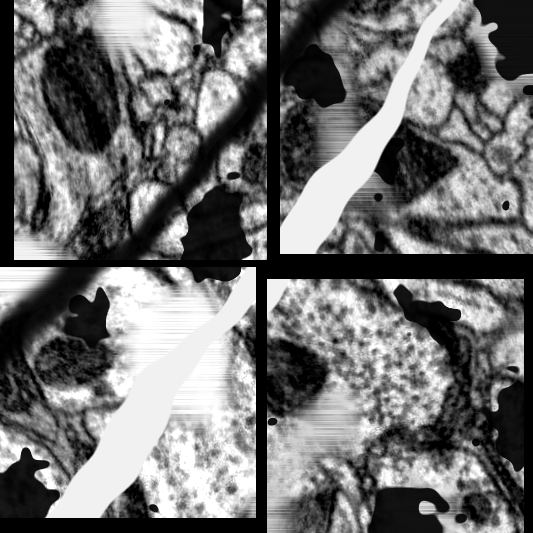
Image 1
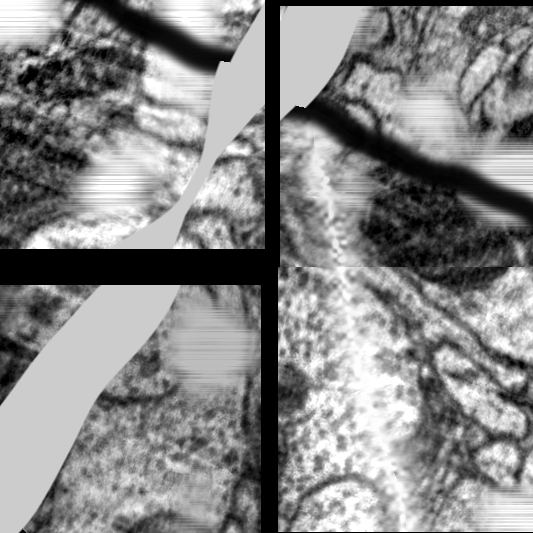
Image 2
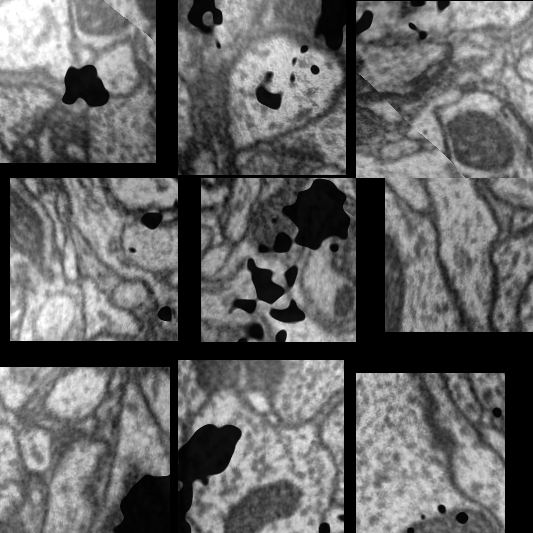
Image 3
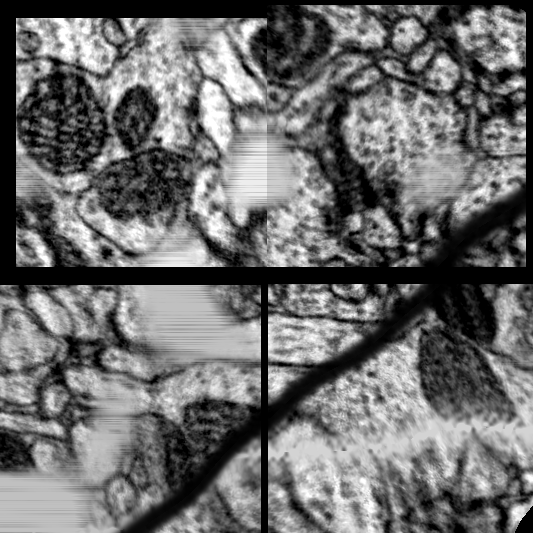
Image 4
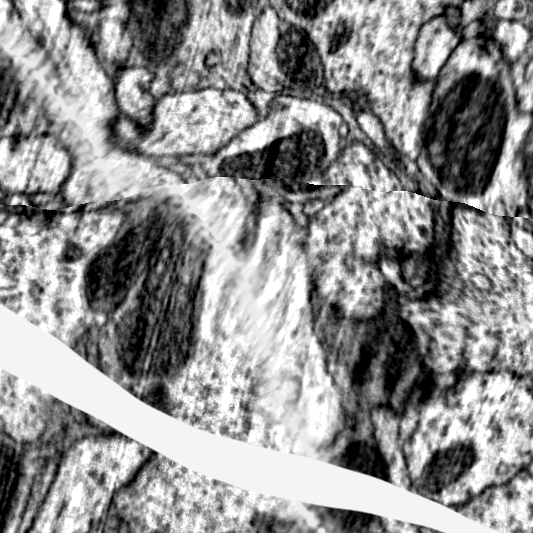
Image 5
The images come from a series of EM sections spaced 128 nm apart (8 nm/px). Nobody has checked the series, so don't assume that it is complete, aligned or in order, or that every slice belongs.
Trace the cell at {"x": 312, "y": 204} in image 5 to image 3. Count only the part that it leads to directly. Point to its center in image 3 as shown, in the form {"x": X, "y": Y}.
{"x": 523, "y": 219}

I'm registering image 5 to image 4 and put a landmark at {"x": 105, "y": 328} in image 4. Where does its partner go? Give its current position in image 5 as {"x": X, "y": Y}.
{"x": 169, "y": 98}

